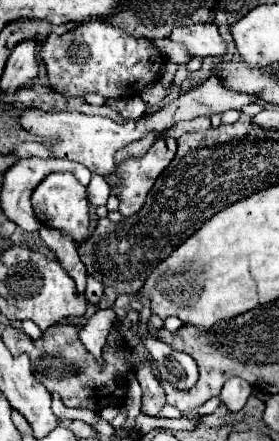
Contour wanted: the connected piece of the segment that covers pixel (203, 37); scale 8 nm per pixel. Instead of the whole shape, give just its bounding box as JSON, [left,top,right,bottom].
[168,23,226,57]

